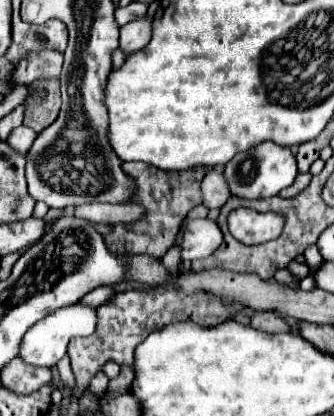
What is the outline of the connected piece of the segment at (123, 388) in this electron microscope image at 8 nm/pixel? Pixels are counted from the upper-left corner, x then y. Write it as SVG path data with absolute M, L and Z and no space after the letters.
M120 367L120 375L116 379L110 381L108 385L108 393L110 395L118 395L118 393L128 393L130 385L134 379L134 371L130 367Z

